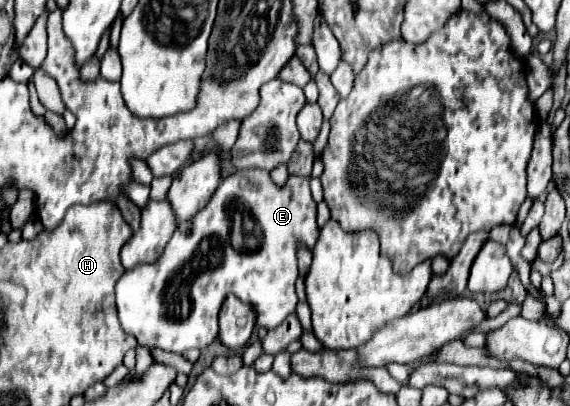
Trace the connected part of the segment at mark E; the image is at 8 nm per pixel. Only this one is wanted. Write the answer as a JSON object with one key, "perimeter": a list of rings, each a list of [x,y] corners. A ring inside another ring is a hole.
{"perimeter":[[[245,170],[235,172],[229,178],[223,178],[219,188],[215,190],[209,204],[195,214],[195,218],[181,222],[173,238],[163,250],[163,258],[155,264],[141,264],[139,268],[127,270],[117,282],[117,308],[119,320],[127,334],[135,336],[139,346],[145,348],[161,348],[173,354],[185,354],[191,348],[207,348],[218,336],[218,314],[227,294],[235,294],[243,302],[251,304],[257,310],[257,326],[265,326],[267,330],[277,328],[289,314],[295,312],[297,294],[297,242],[305,242],[307,248],[313,248],[319,236],[319,228],[315,222],[317,204],[311,198],[309,178],[291,176],[285,188],[279,188],[271,182],[269,172],[261,170]],[[177,272],[189,272],[189,314],[181,320],[167,318],[165,304],[165,288],[173,280]]]}

